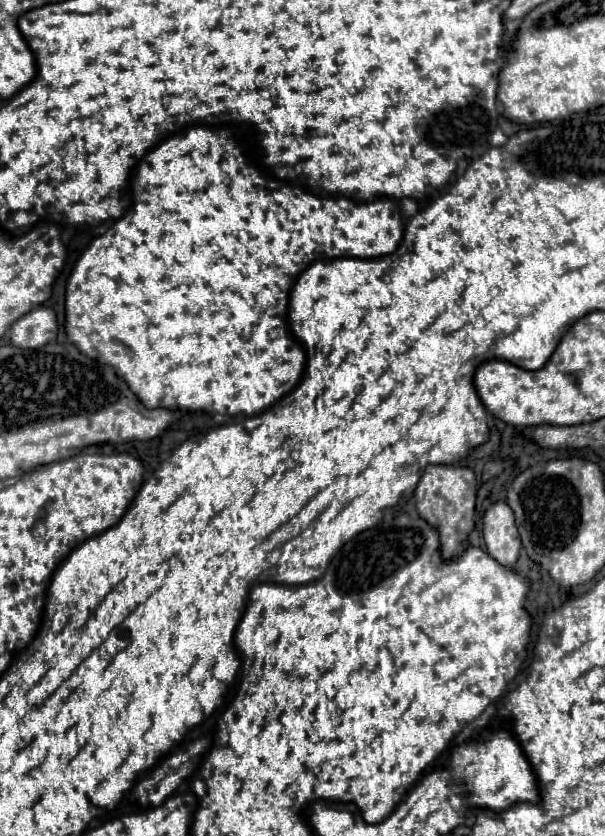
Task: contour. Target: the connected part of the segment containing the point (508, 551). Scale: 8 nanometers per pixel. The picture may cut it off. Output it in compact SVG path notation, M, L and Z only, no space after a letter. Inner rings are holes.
M497 501L485 511L483 539L487 545L487 553L493 559L507 567L515 565L521 549L521 539L513 511L505 501Z

